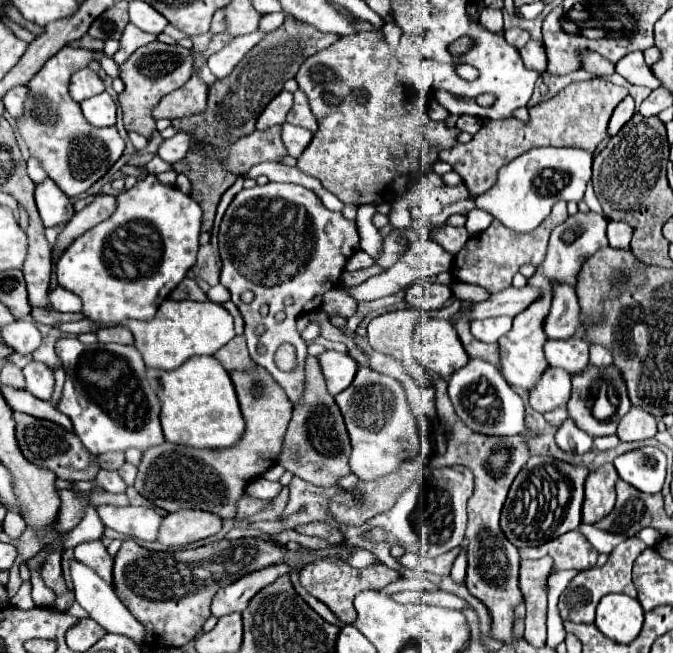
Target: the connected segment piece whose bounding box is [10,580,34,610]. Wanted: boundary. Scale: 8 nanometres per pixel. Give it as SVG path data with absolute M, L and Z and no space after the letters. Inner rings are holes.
M28 580L22 582L20 590L18 590L16 596L10 600L10 604L12 604L12 606L18 606L18 608L22 608L22 610L34 608L34 602L32 602L32 598L30 598L30 582L28 582Z

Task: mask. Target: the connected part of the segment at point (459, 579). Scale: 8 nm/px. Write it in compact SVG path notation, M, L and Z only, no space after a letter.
M462 550L460 556L456 558L450 576L452 576L452 580L454 580L456 584L464 584L464 580L466 580L466 554L464 554L464 550Z

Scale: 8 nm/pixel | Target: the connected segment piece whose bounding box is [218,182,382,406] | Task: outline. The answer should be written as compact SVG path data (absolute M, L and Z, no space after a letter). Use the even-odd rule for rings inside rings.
M268 182L264 186L254 186L250 190L240 190L230 202L218 232L220 240L220 284L226 286L232 294L232 302L238 306L244 318L244 336L248 342L250 358L264 366L274 380L284 388L292 406L302 400L304 390L304 360L308 356L306 342L296 330L296 318L304 312L316 310L322 304L322 296L332 290L338 280L342 286L358 286L362 280L376 276L382 272L380 266L370 266L366 270L344 270L348 258L358 248L358 232L356 224L346 220L338 212L330 212L322 206L320 198L296 184L280 184ZM304 210L304 220L300 226L298 212ZM294 232L298 234L294 236ZM342 274L342 278L340 278ZM244 290L254 292L254 300L244 304L240 294ZM284 312L286 318L282 322L276 320L276 314ZM258 326L264 326L264 332L258 334ZM282 342L290 342L298 354L296 372L282 372L274 364L274 354ZM258 344L266 346L264 354L258 354Z

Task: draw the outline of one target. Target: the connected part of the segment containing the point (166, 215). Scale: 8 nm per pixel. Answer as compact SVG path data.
M148 174L134 188L124 190L118 196L116 212L102 224L90 228L76 238L58 262L58 286L80 296L82 314L100 324L122 324L126 320L150 320L154 318L162 300L184 280L186 272L196 262L198 236L200 236L202 208L178 188L164 186L154 174Z

